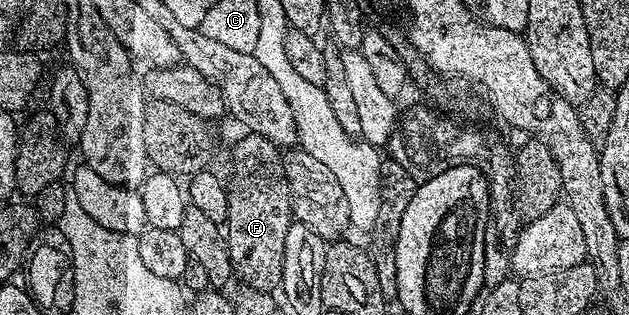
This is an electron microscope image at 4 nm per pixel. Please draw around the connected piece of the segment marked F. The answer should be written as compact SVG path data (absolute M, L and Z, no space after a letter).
M252 133L242 134L242 139L233 147L234 191L229 197L229 218L227 238L229 252L236 278L245 282L250 291L268 291L280 288L283 277L283 249L287 249L287 229L294 223L293 210L289 200L285 157L282 148L276 147L267 137Z

